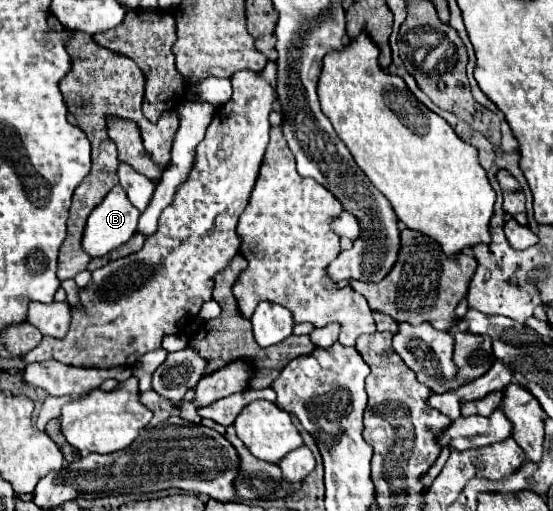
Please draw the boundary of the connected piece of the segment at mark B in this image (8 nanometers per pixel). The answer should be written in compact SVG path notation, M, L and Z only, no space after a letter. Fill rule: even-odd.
M117 184L105 200L89 214L83 232L83 250L95 258L125 244L137 230L139 210L127 200L125 190Z

